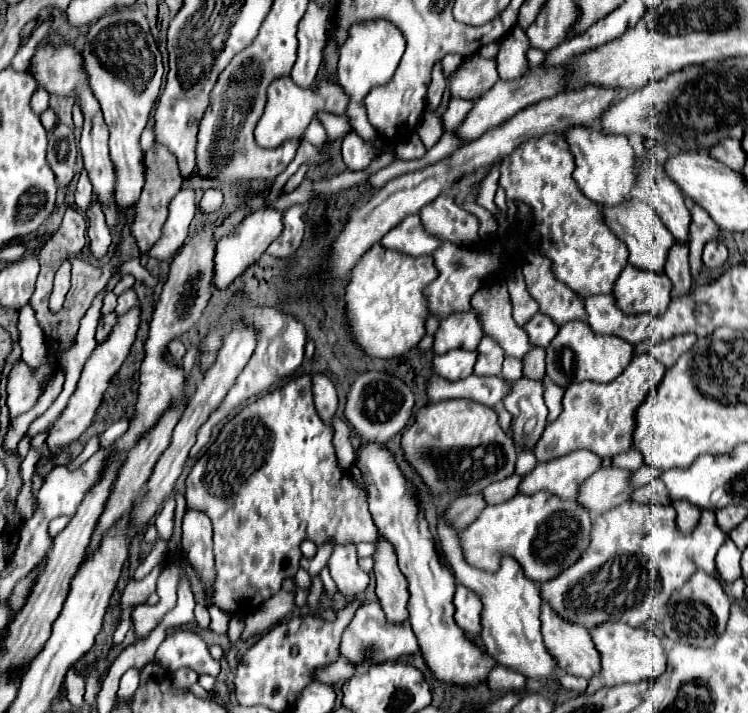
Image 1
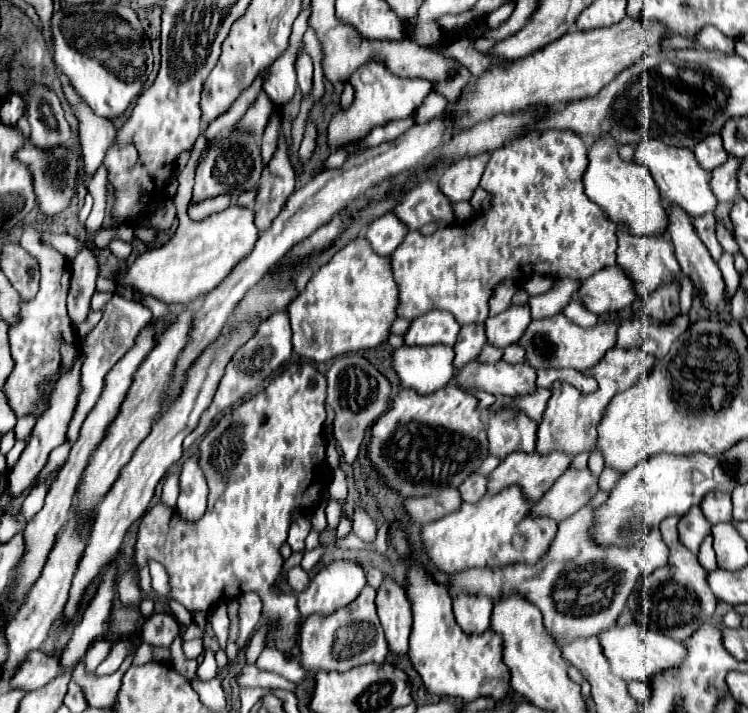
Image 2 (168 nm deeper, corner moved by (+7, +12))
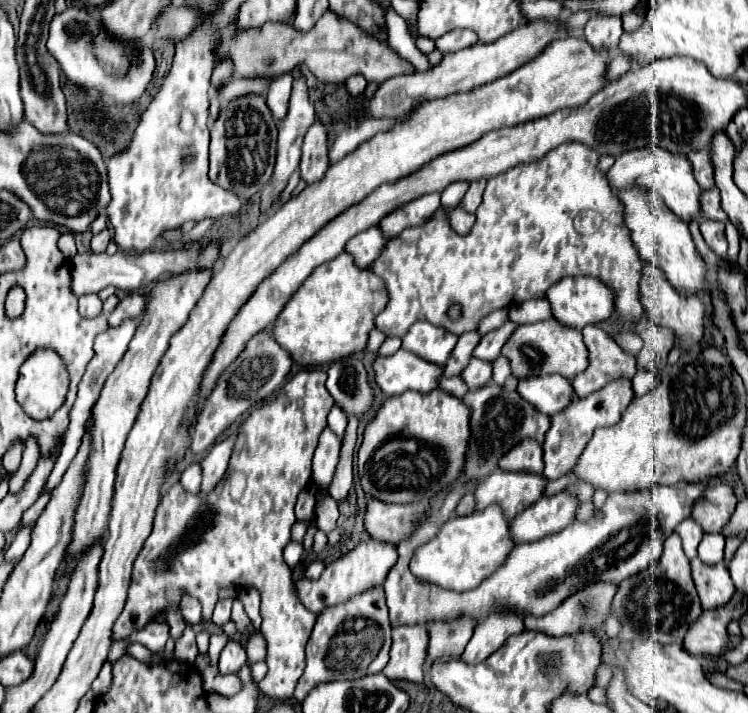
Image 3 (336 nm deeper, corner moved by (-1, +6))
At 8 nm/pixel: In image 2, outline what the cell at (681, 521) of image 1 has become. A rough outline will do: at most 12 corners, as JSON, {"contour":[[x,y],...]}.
{"contour":[[680,516],[660,522],[666,568],[644,578],[640,622],[684,640],[718,600],[708,572],[676,540]]}

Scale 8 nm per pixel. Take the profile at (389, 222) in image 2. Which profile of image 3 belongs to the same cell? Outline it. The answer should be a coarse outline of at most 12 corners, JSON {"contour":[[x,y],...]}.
{"contour":[[378,228],[350,238],[344,250],[368,268],[384,248]]}

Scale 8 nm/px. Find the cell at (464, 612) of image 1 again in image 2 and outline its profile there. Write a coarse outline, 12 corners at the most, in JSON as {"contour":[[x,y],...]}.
{"contour":[[462,592],[454,616],[468,634],[490,628],[492,600]]}

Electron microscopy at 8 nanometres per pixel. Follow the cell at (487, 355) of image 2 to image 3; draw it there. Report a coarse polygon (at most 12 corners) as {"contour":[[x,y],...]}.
{"contour":[[472,358],[460,372],[470,390],[492,378],[492,364]]}

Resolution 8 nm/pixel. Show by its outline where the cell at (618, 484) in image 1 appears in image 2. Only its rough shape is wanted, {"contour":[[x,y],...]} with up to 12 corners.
{"contour":[[568,468],[532,506],[562,522],[598,492],[588,470]]}

